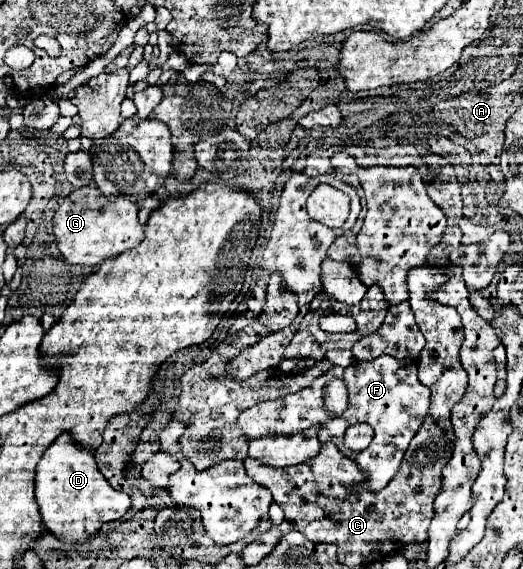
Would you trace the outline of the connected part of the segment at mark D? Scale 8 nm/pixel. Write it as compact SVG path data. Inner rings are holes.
M62 433L44 451L36 467L36 501L46 529L64 541L84 541L94 535L102 523L116 521L130 509L130 495L110 487L92 451L76 443L70 433Z

